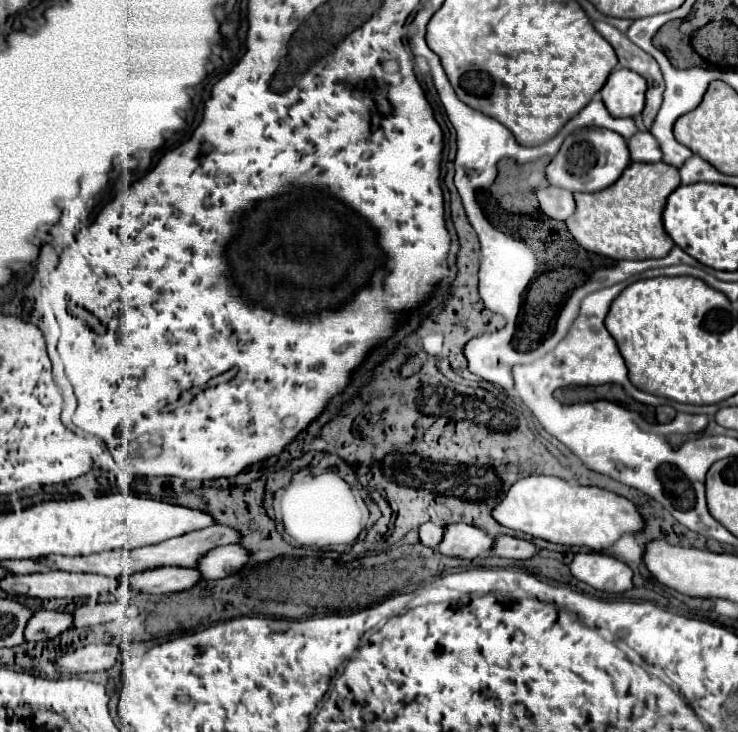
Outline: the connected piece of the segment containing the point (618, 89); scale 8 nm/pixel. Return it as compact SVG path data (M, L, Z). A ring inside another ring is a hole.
M615 69L601 89L603 103L613 117L635 117L645 107L645 79L635 71Z

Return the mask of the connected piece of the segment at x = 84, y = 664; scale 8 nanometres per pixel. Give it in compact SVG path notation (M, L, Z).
M119 643L111 645L87 645L73 653L65 653L57 659L57 669L65 673L93 673L115 667L121 659Z

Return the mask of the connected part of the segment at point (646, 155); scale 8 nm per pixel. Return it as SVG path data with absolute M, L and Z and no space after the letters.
M649 131L633 135L629 139L629 151L631 151L631 161L657 163L663 159L663 151L659 151L659 143L655 143L655 137Z

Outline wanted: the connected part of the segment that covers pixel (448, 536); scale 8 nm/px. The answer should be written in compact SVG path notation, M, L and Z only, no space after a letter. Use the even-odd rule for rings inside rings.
M455 523L455 525L445 527L445 537L437 549L447 557L475 559L483 553L489 553L493 543L495 543L495 539L491 539L479 527Z

